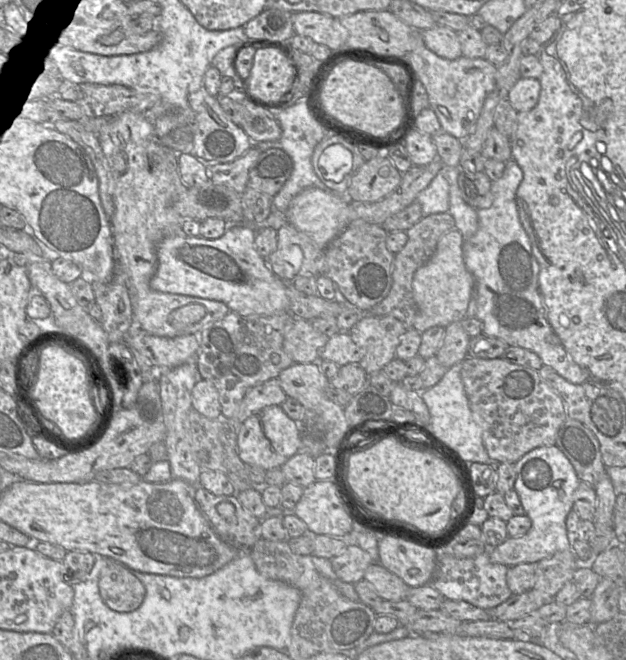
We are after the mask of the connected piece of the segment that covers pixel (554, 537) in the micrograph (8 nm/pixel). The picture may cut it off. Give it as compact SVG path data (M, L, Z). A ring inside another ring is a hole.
M557 446L535 448L515 463L514 490L518 494L531 528L523 536L508 537L495 548L488 549L491 562L512 567L522 563L538 563L557 552L572 550L572 539L566 529L566 518L573 509L574 492L580 480L575 470Z

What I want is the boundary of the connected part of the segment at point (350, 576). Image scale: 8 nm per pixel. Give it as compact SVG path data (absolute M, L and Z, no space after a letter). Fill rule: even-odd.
M349 543L341 555L330 561L337 577L353 585L364 579L366 569L373 563L370 555L356 543Z

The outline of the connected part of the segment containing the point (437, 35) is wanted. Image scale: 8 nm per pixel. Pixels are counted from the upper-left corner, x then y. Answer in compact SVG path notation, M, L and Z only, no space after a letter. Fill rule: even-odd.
M435 25L421 31L425 46L436 55L455 60L462 56L457 32L446 26Z

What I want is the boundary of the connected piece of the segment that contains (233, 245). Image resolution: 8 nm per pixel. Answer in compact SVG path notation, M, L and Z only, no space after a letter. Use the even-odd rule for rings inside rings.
M231 224L218 239L183 234L169 235L157 246L157 266L150 287L158 292L180 294L223 302L230 311L241 316L272 316L289 311L286 283L269 268L255 248L256 229L253 224Z

